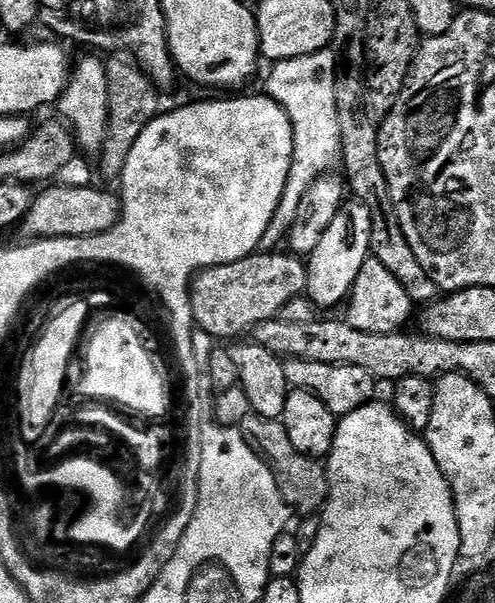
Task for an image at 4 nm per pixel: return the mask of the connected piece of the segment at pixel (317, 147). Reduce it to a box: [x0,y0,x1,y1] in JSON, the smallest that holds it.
[263,48,340,248]

